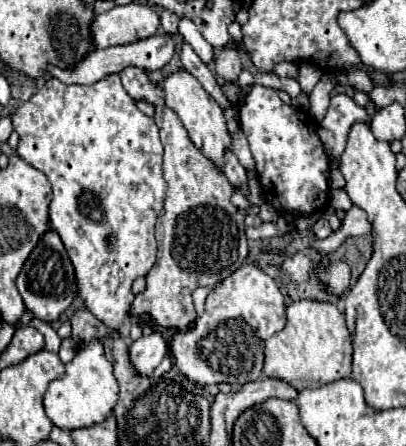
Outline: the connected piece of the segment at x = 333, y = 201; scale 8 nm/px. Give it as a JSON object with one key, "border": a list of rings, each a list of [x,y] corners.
{"border":[[[335,189],[335,191],[331,191],[329,197],[331,197],[331,199],[329,199],[329,205],[331,205],[333,209],[349,211],[349,209],[353,207],[353,203],[347,199],[347,193],[345,193],[343,189]]]}

